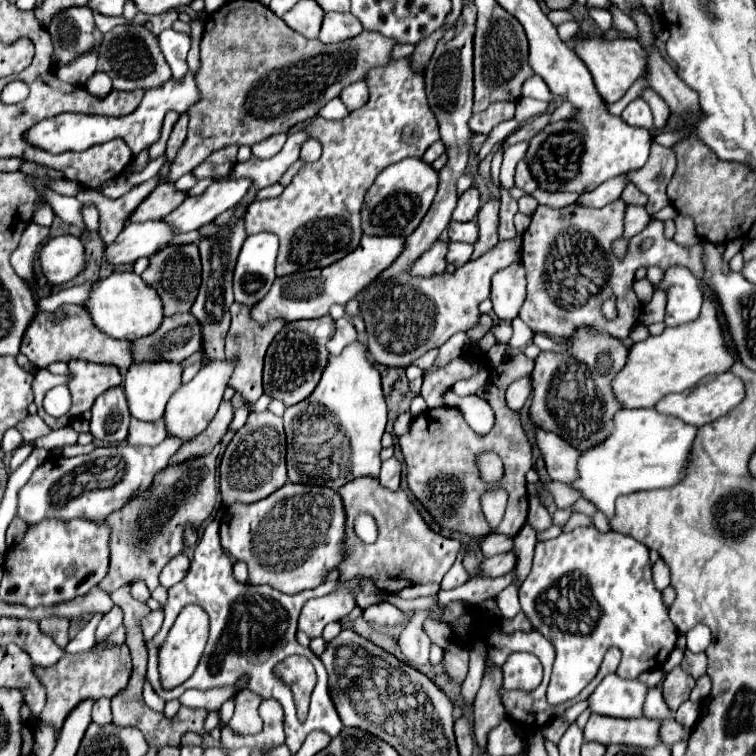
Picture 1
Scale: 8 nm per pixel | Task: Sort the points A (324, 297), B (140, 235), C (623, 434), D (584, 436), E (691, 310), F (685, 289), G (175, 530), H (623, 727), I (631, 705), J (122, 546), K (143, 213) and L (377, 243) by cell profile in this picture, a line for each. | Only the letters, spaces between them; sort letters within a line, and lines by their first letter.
A L
B
C
D
E F
G J
H
I
K

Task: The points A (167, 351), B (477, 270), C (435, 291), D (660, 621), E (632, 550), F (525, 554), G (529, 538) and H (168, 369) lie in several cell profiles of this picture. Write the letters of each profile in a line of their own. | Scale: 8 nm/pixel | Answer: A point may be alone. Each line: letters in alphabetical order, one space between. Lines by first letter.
A
B C
D E
F G
H

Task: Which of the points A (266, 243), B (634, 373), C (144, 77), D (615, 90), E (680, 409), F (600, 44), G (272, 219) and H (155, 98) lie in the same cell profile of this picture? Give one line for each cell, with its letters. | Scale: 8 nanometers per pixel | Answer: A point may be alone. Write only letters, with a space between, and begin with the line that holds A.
A
B
C
D F
E
G
H

